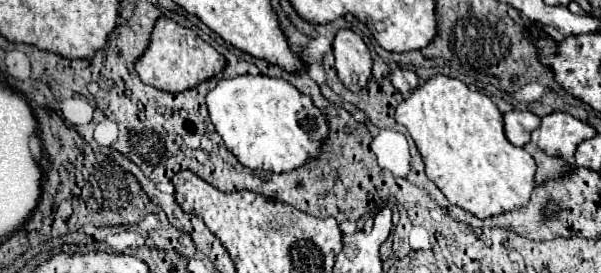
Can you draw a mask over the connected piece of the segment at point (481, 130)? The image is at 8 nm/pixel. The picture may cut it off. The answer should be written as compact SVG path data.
M435 75L421 83L403 103L399 103L395 121L407 127L423 157L427 177L441 189L451 205L457 205L479 219L527 205L535 185L535 161L529 153L507 141L503 133L503 115L487 95L471 91L459 79Z

